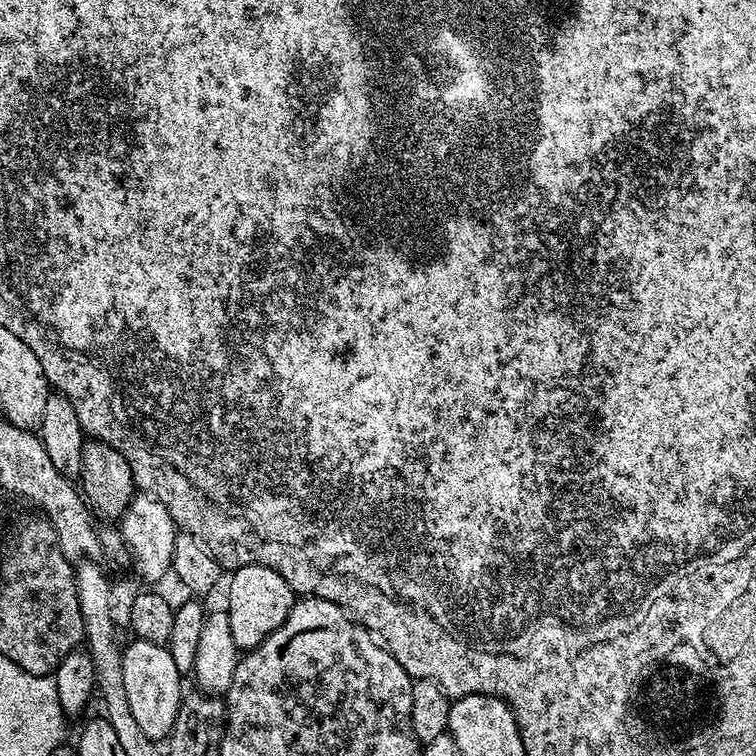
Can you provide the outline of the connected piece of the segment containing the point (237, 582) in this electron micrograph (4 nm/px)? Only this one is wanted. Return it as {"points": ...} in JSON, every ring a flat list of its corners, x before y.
{"points":[[247,564,235,569,231,576,226,611,230,618,234,646,237,650,251,650,258,647,267,636,274,634,282,622,286,622,294,603,294,593,282,574,261,564]]}

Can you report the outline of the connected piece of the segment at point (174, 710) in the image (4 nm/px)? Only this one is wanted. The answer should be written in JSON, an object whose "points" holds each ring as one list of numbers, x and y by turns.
{"points":[[133,639,132,645,123,649,122,678,126,682,126,698,130,702,130,711,134,714,142,734,146,738,160,742,167,737,174,726,174,718,178,714,178,706,182,699,180,680,182,674,178,666,174,666,174,658,170,658,167,647,154,642]]}

